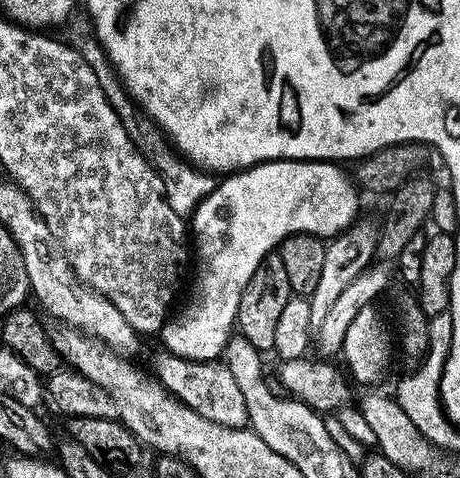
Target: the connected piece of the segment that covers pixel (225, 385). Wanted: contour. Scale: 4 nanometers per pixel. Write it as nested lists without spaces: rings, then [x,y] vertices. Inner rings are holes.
[[[168,352],[162,355],[157,362],[155,376],[185,406],[199,412],[199,416],[207,416],[207,420],[227,428],[242,428],[248,423],[247,403],[242,389],[236,384],[224,361],[192,362]]]

